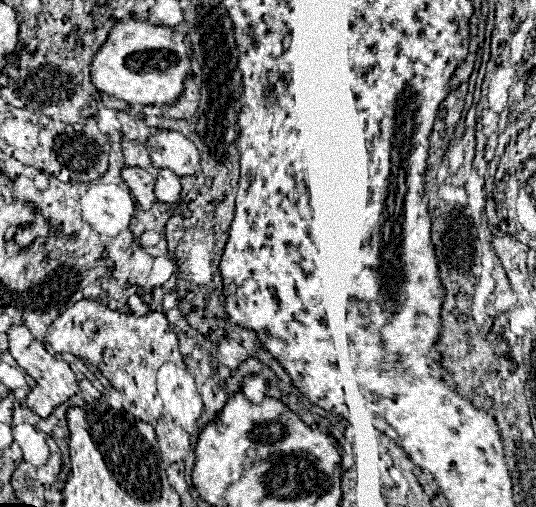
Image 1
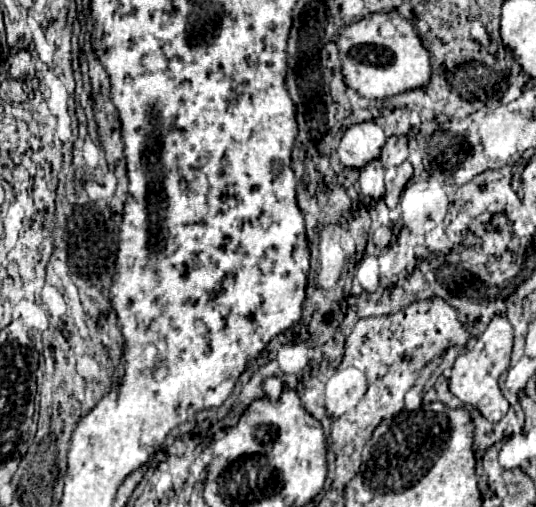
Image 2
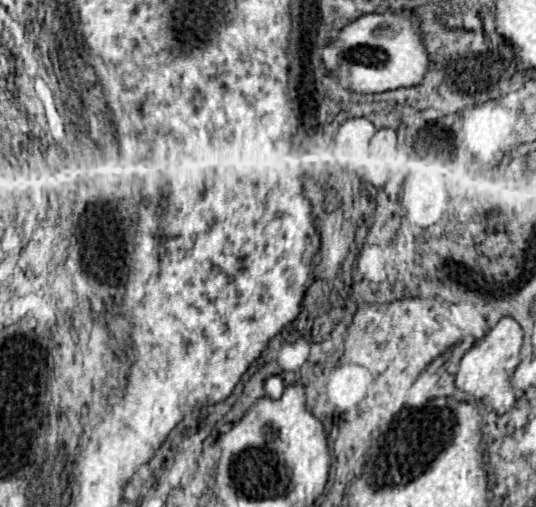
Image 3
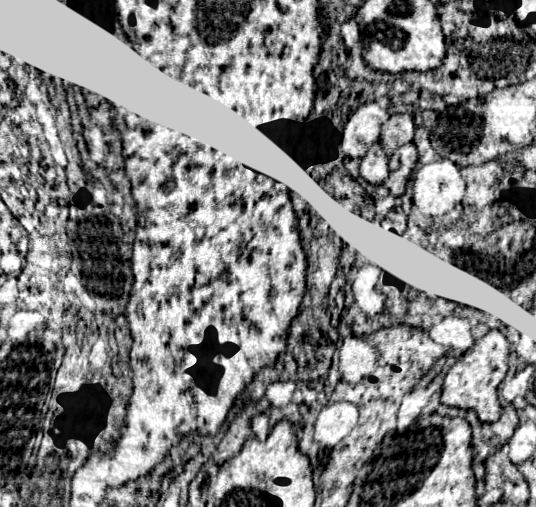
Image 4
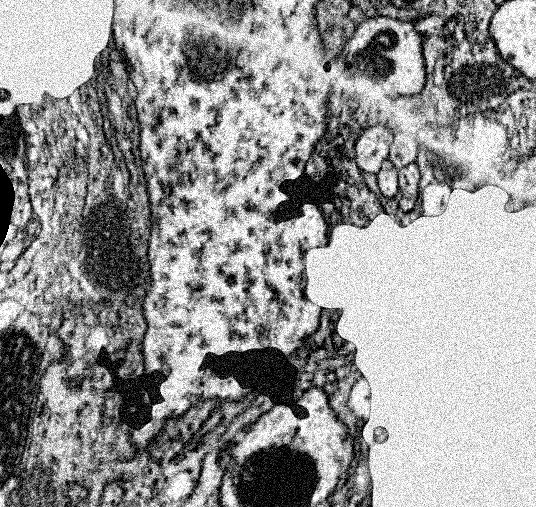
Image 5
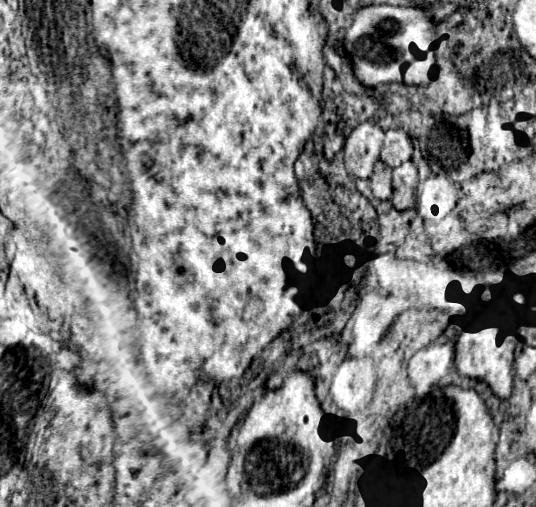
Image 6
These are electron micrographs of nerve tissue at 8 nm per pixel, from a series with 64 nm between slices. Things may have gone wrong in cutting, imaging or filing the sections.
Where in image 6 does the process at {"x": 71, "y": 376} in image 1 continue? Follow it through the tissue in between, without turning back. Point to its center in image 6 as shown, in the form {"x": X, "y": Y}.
{"x": 485, "y": 349}

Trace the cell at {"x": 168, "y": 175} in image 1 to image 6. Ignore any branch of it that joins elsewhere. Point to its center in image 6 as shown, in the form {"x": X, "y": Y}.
{"x": 382, "y": 181}

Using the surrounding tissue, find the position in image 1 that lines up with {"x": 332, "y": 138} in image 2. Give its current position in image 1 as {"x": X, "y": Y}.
{"x": 200, "y": 148}

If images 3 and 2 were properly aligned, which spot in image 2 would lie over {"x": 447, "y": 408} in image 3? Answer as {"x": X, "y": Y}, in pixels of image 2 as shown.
{"x": 445, "y": 413}

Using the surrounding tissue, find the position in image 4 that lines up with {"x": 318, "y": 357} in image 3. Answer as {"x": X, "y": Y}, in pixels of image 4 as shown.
{"x": 304, "y": 395}

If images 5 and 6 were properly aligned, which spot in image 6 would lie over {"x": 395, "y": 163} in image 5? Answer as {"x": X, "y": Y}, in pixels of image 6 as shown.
{"x": 387, "y": 163}

